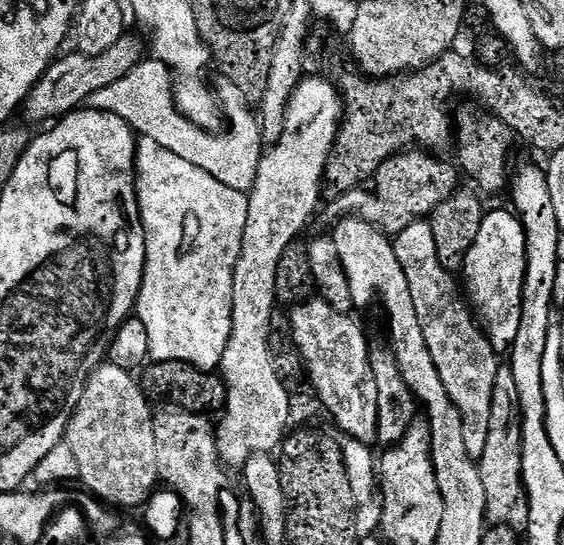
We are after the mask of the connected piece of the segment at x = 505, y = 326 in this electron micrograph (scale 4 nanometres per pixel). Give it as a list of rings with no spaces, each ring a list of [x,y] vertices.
[[[505,208],[497,212],[485,211],[478,238],[466,254],[462,269],[462,284],[474,309],[475,319],[482,325],[484,335],[497,354],[511,353],[514,338],[518,338],[518,325],[522,322],[522,286],[526,274],[524,227],[515,211]]]

